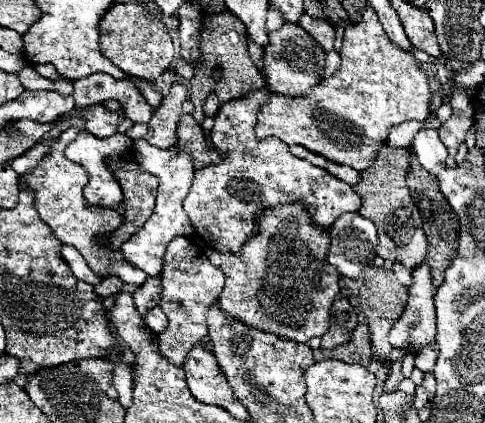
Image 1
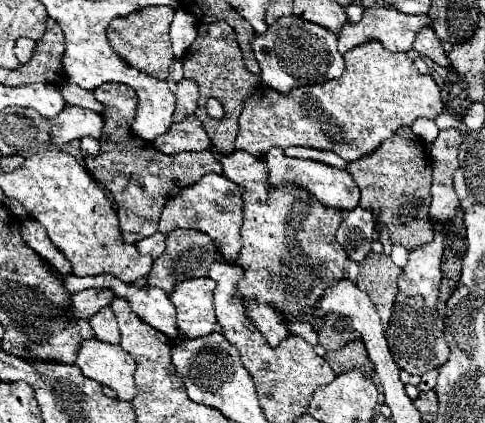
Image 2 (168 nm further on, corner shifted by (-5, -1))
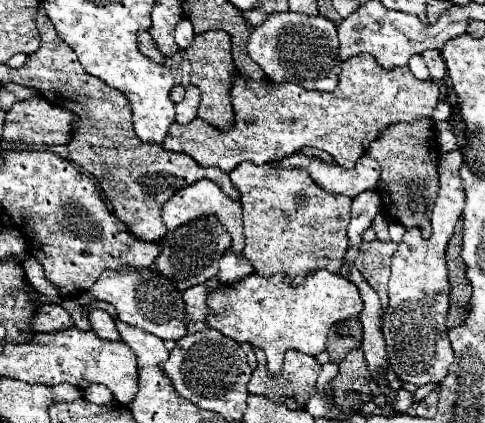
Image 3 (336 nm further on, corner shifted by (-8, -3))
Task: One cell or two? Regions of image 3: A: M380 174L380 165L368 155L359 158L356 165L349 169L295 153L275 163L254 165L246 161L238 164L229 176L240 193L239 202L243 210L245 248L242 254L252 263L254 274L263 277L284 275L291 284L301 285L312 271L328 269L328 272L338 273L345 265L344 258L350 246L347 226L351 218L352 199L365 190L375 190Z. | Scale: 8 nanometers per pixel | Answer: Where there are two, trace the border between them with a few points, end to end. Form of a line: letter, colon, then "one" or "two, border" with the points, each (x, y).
A: two, border (274, 163), (279, 167), (303, 169), (329, 194), (347, 195), (351, 199)

